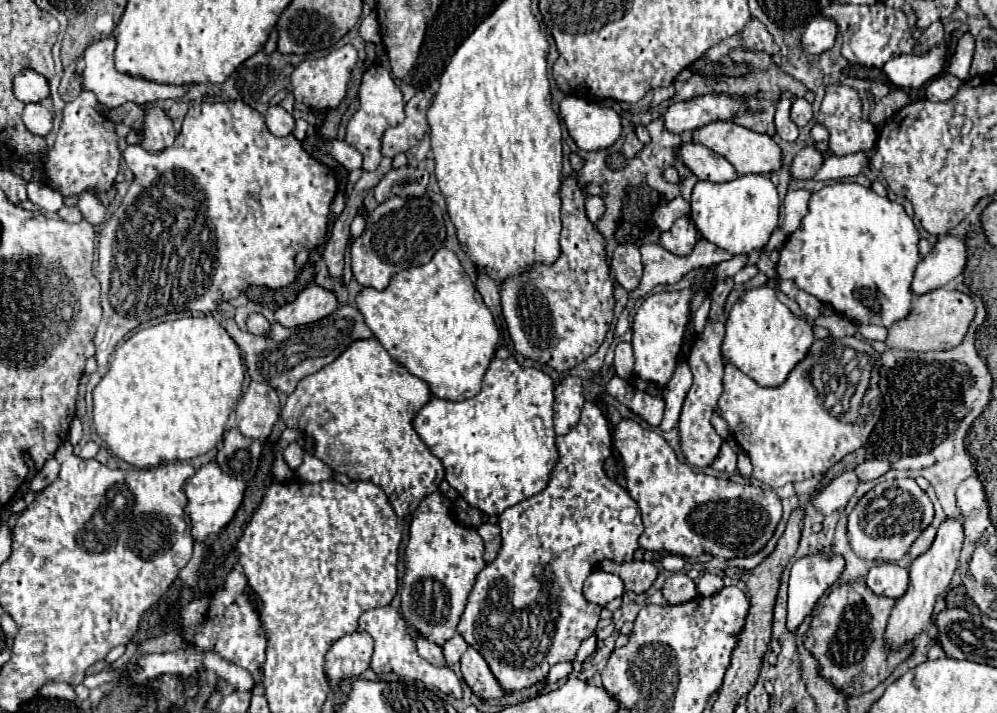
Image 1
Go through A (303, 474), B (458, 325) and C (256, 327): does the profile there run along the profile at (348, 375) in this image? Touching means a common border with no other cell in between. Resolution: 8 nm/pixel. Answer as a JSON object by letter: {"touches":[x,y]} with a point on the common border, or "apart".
{"A":{"touches":[321,460]},"B":{"touches":[402,365]},"C":"apart"}

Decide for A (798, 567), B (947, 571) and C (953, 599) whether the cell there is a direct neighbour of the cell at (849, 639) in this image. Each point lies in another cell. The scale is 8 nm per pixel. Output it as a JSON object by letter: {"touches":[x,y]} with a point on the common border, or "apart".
{"A":{"touches":[818,603]},"B":{"touches":[886,627]},"C":"apart"}

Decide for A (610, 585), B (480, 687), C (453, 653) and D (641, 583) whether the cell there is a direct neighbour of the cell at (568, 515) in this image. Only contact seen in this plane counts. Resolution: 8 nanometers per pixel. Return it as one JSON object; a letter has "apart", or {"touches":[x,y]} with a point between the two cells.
{"A":{"touches":[584,596]},"B":{"touches":[488,667]},"C":{"touches":[463,638]},"D":{"touches":[614,560]}}

